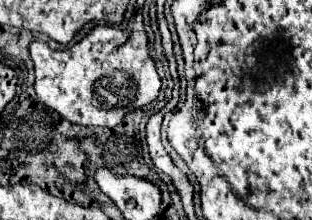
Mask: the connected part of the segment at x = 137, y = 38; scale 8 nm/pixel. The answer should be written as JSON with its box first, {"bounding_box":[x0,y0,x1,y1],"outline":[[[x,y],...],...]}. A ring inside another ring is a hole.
{"bounding_box":[29,16,161,128],"outline":[[[135,16],[127,28],[95,26],[81,42],[67,50],[51,50],[47,42],[33,42],[29,52],[35,62],[35,92],[39,102],[57,110],[71,124],[115,128],[125,114],[151,104],[159,96],[161,78],[147,48],[147,34],[141,16]]]}

